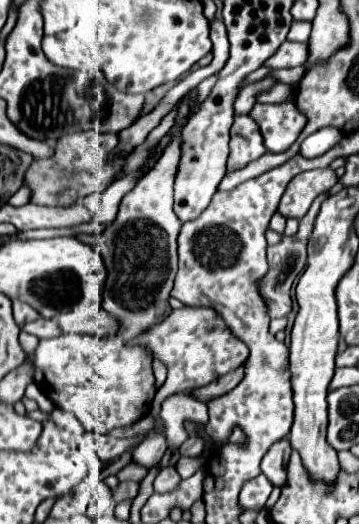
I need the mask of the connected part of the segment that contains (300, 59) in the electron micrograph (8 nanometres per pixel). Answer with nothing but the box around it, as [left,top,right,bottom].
[264,42,308,68]

